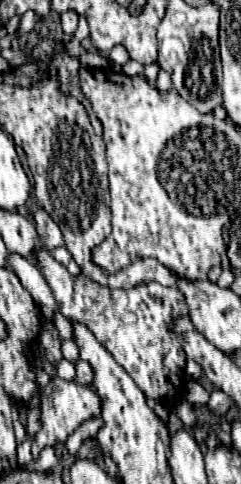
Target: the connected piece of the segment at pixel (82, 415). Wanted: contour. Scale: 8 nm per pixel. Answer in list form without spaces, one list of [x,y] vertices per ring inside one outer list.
[[[54,376],[48,386],[42,388],[42,424],[34,436],[34,450],[42,450],[46,446],[66,442],[66,438],[88,418],[98,416],[100,400],[94,396],[94,388],[86,386],[82,388],[80,384],[74,382],[64,382],[58,376]]]

